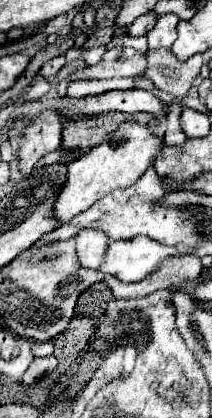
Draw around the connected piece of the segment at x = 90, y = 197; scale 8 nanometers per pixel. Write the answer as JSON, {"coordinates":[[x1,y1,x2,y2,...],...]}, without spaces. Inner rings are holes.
{"coordinates":[[125,122,113,134,105,138,103,144,91,148,85,156,71,162,67,168,67,180,53,204,53,218,59,224,67,224,73,216,87,210,93,202,103,198,107,192,115,188,129,188,143,176,147,166,155,160,155,156,163,150,163,140,153,136,147,126,137,122]]}

